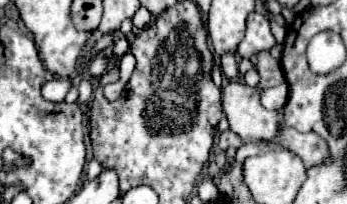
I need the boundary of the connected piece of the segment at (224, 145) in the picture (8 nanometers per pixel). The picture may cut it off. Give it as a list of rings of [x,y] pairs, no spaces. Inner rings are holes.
[[[221,132],[221,138],[219,138],[219,148],[221,150],[227,150],[227,148],[239,148],[243,146],[243,140],[241,138],[235,138],[233,132]]]

